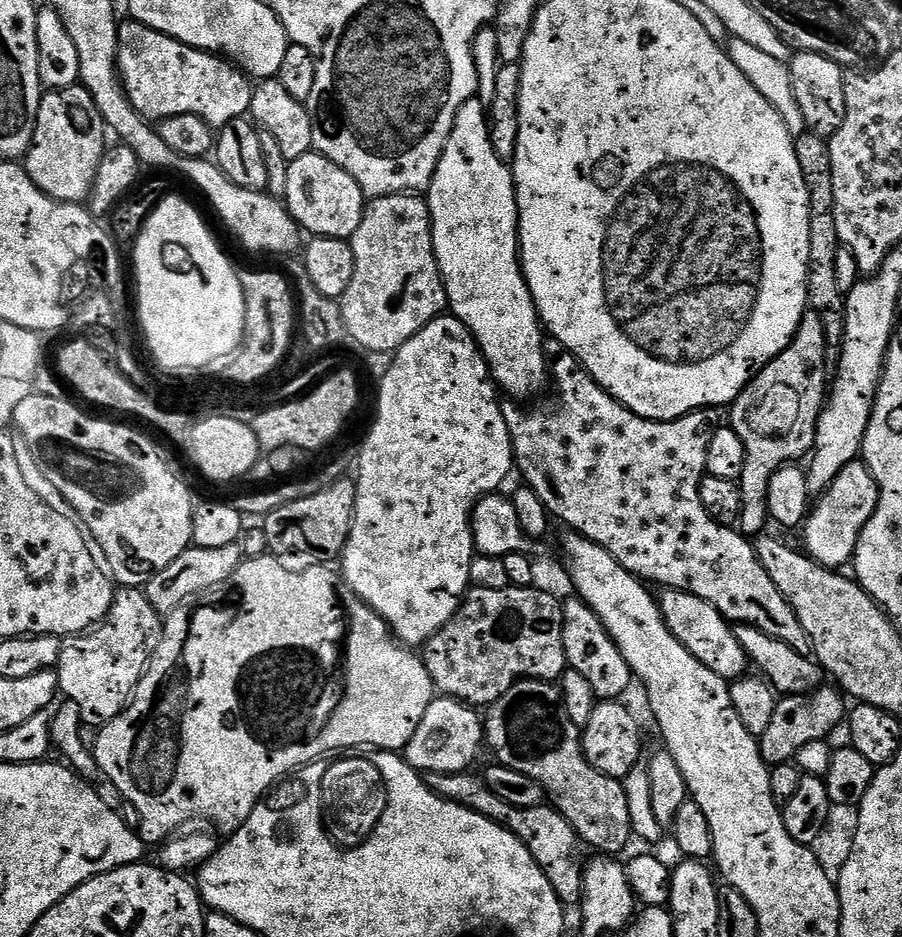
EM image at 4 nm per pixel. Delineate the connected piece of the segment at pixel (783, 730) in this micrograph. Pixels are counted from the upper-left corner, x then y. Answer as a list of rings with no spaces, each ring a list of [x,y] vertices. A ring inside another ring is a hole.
[[[821,686],[803,696],[784,696],[777,699],[774,718],[770,718],[770,726],[766,726],[766,734],[758,737],[760,753],[768,765],[775,766],[795,761],[802,746],[819,740],[827,741],[831,737],[831,732],[839,724],[841,727],[846,716],[845,697],[839,687],[831,687]]]

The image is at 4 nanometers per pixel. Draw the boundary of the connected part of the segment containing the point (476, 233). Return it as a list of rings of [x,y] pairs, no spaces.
[[[477,98],[467,100],[458,110],[456,124],[453,126],[450,138],[446,142],[444,153],[438,162],[434,178],[426,189],[426,199],[430,210],[430,218],[432,219],[432,245],[434,246],[436,261],[440,267],[440,277],[444,280],[444,293],[448,295],[448,308],[451,315],[462,321],[470,330],[470,334],[476,339],[476,344],[483,352],[485,362],[488,363],[488,371],[492,373],[493,381],[503,391],[505,388],[512,395],[509,397],[512,398],[520,398],[516,396],[524,396],[531,388],[540,388],[544,383],[549,383],[550,364],[547,359],[544,361],[545,333],[542,331],[540,317],[536,314],[536,303],[530,294],[528,284],[524,280],[524,271],[520,268],[520,211],[516,205],[516,184],[512,181],[511,167],[498,158],[498,154],[490,142],[486,109]]]

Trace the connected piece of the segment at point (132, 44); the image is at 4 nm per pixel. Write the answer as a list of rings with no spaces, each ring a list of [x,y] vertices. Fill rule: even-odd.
[[[135,22],[120,24],[118,34],[118,50],[116,54],[116,67],[120,69],[120,82],[128,101],[134,110],[149,122],[159,122],[171,116],[194,114],[202,118],[213,129],[219,130],[232,120],[241,119],[252,107],[252,94],[254,84],[245,73],[241,72],[235,64],[211,52],[203,52],[201,48],[191,48],[181,40],[170,38],[145,24]]]

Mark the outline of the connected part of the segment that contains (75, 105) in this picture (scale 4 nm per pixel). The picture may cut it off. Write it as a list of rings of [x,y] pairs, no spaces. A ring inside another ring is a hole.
[[[82,86],[48,90],[40,97],[32,147],[22,160],[28,176],[52,200],[63,204],[84,204],[92,195],[100,159],[106,151],[106,129],[94,98]]]

